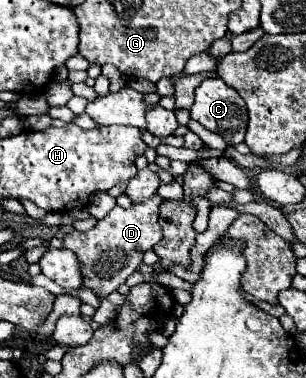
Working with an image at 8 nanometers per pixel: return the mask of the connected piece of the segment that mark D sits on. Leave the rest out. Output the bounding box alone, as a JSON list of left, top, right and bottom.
[63,194,163,298]

